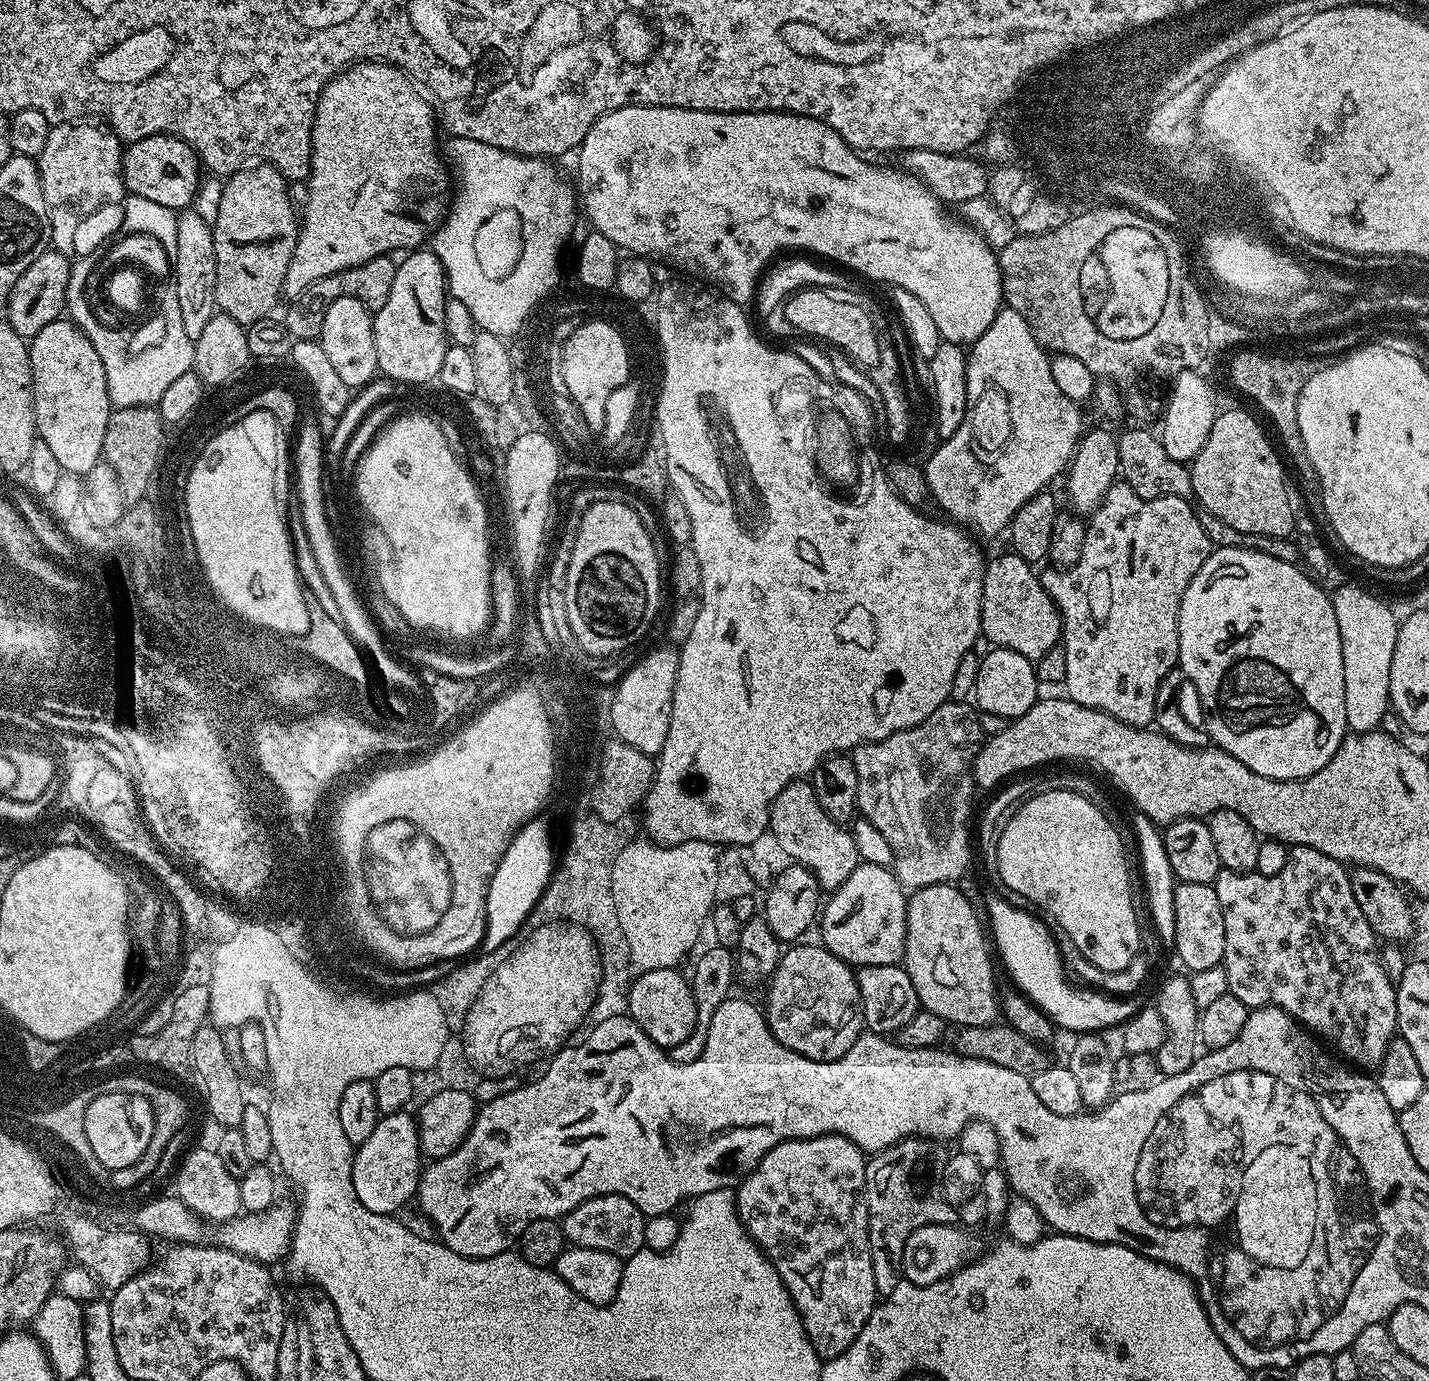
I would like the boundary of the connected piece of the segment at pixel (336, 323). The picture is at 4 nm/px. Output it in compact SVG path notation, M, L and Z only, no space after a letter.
M343 296L338 298L338 302L331 304L322 318L318 342L322 350L326 350L326 358L334 366L334 371L342 377L342 382L346 382L350 390L363 388L365 384L377 378L380 370L378 350L374 346L372 317L373 313L363 300Z

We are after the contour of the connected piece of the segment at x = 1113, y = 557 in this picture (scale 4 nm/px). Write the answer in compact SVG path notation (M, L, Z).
M1117 482L1110 486L1108 493L1102 498L1102 502L1096 507L1095 512L1087 517L1086 542L1082 546L1082 558L1073 568L1057 570L1048 566L1045 572L1039 573L1040 585L1048 592L1048 597L1055 602L1060 612L1062 621L1062 647L1066 650L1066 678L1062 685L1066 690L1067 699L1078 702L1082 706L1090 706L1094 710L1102 710L1122 722L1126 722L1135 728L1148 728L1156 719L1156 699L1158 698L1158 686L1180 663L1180 647L1178 646L1178 618L1182 606L1182 594L1186 594L1186 586L1202 570L1206 558L1214 550L1206 530L1202 530L1202 522L1197 509L1183 496L1159 496L1153 500L1143 500L1130 490L1130 486L1123 482Z

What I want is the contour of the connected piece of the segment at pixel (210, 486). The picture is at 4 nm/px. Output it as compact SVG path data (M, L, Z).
M231 422L225 423L216 435L207 437L203 450L189 470L185 486L186 514L200 570L205 579L216 585L224 600L237 611L252 617L252 620L268 624L269 628L280 628L304 636L311 622L303 598L305 585L300 582L300 572L296 569L298 552L288 549L284 532L289 526L280 523L273 503L273 468L280 461L272 460L272 466L264 464L246 434L236 430Z

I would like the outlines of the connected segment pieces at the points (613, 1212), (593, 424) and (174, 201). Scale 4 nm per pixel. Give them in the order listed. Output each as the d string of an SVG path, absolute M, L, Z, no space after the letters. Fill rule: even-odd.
M600 1195L580 1203L562 1218L565 1241L573 1247L604 1250L623 1260L632 1257L646 1246L647 1216L630 1198L621 1195Z
M590 322L587 327L579 329L566 346L564 376L572 388L573 398L580 399L582 415L588 416L590 422L589 429L603 429L610 398L615 397L629 383L622 349L623 343L618 339L617 333L605 327L602 322Z
M151 136L133 140L123 149L120 172L131 195L150 198L158 206L184 210L195 201L202 183L202 165L196 151L176 136Z

